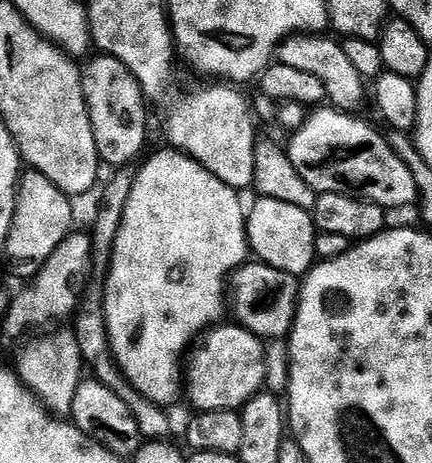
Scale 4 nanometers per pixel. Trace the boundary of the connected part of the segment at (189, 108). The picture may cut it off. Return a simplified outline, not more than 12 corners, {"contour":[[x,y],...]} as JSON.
{"contour":[[229,83],[166,112],[167,145],[229,188],[254,182],[260,143]]}

